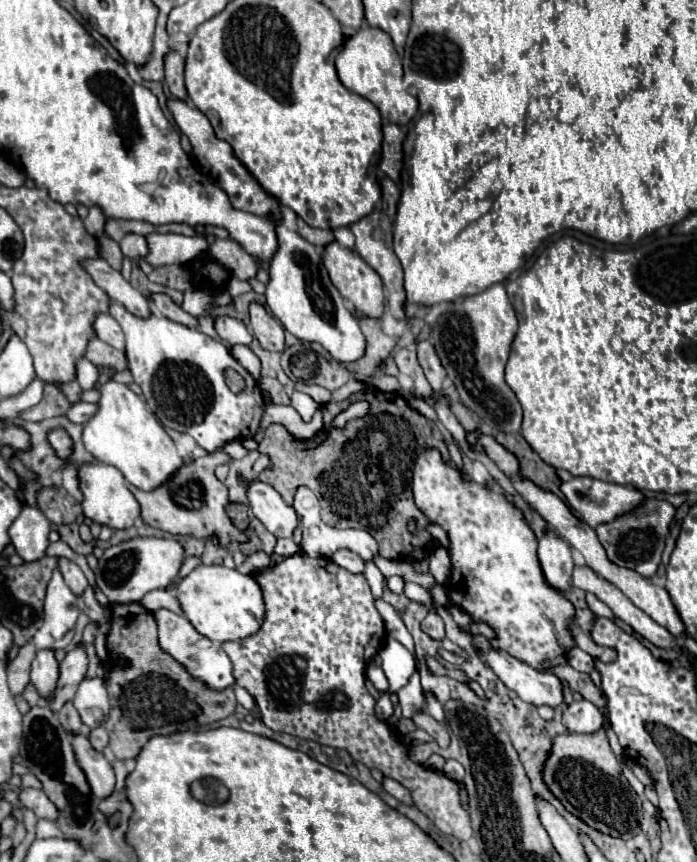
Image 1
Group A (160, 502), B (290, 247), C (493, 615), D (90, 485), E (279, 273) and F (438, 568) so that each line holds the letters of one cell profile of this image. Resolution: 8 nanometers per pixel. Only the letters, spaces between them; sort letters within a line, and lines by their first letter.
A
B E
C
D
F

